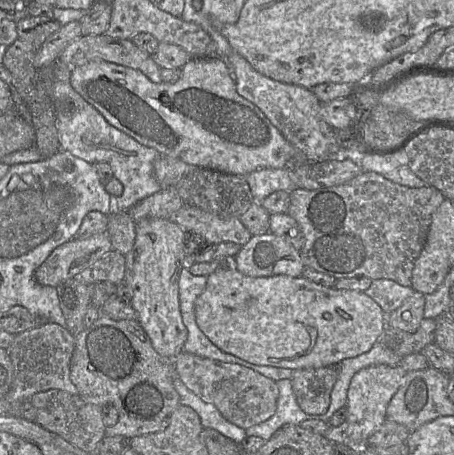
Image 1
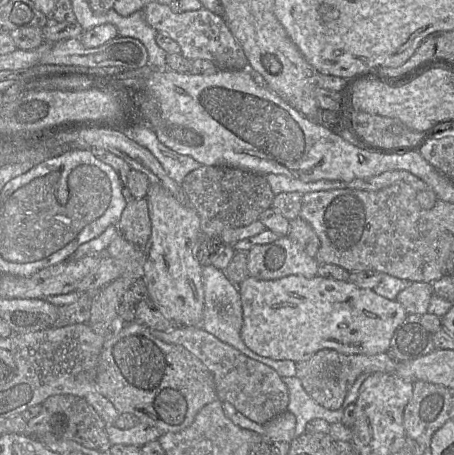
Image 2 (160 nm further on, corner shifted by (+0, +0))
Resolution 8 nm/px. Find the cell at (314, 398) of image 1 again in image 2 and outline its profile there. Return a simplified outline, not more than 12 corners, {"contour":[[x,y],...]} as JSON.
{"contour":[[323,349],[295,363],[316,403],[342,406],[361,374],[395,373],[387,353]]}

